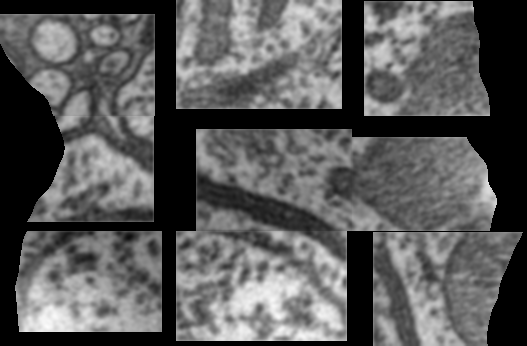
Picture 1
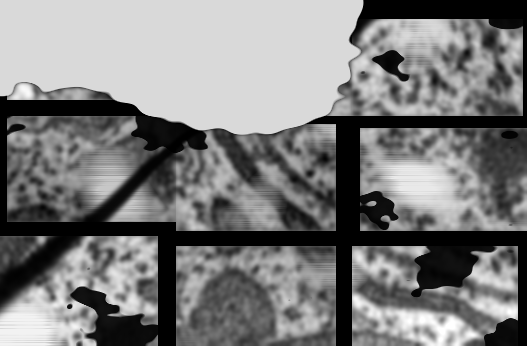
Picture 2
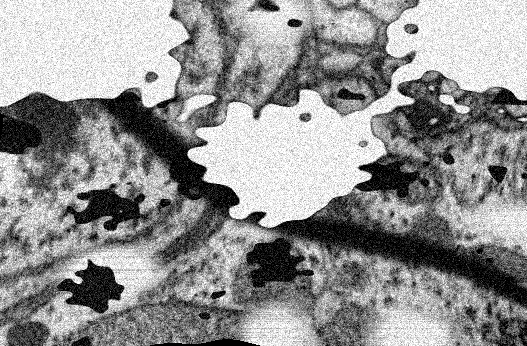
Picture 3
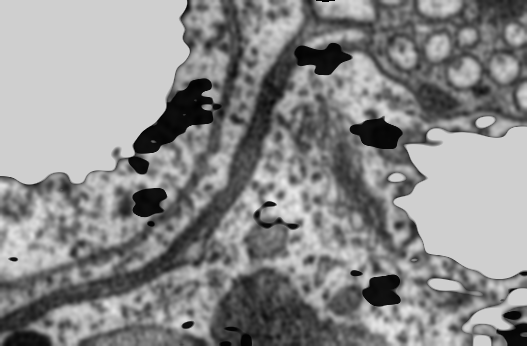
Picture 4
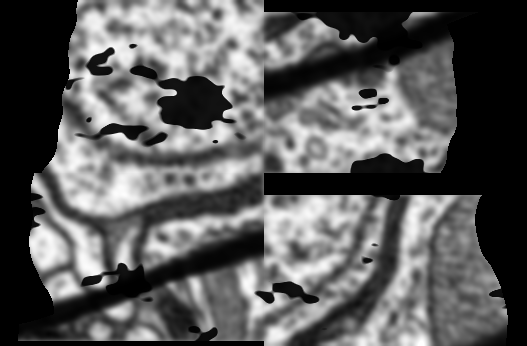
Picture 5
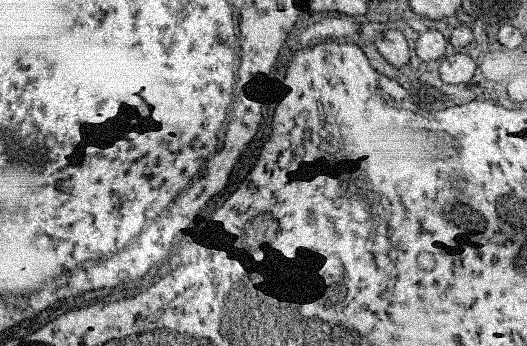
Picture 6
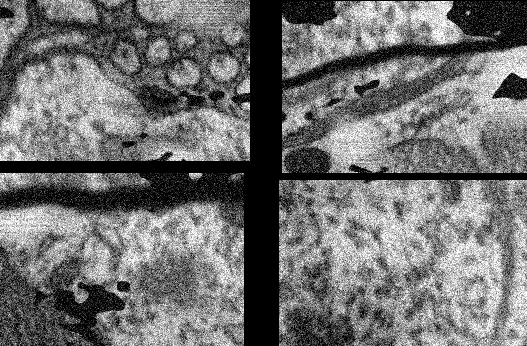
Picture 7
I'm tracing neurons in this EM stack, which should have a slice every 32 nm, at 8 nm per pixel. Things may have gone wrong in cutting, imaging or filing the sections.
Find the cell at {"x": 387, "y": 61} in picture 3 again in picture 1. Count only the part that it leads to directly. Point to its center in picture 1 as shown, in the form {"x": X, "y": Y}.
{"x": 112, "y": 64}

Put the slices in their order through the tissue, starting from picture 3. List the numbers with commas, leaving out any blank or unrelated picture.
3, 2, 5, 6, 4, 7, 1

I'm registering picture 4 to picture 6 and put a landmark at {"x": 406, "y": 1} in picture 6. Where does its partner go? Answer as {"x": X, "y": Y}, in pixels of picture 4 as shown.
{"x": 414, "y": 3}

